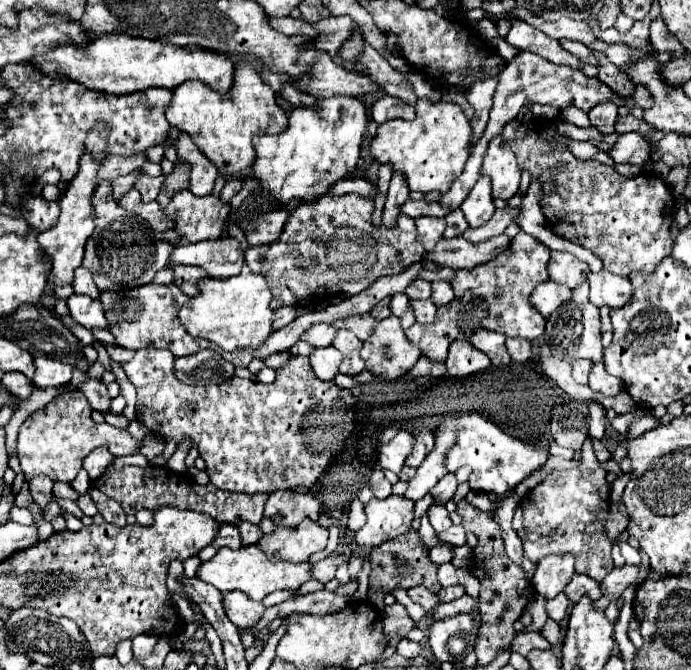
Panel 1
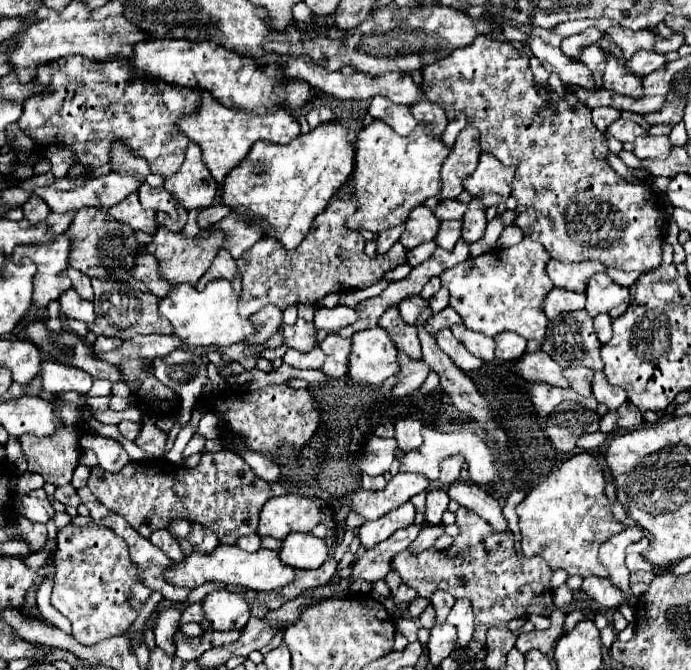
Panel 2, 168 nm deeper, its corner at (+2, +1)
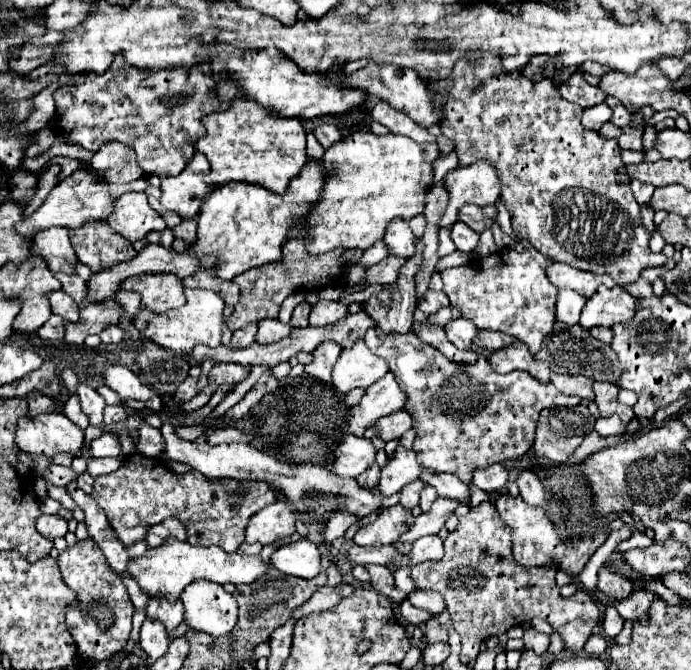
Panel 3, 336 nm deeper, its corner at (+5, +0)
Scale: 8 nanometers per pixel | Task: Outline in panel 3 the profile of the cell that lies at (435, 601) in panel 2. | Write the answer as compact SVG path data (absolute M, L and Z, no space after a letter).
M442 612L438 616L432 616L426 622L426 640L428 640L428 644L446 642L448 640L450 626L452 626L452 622L450 622L450 614L448 612Z

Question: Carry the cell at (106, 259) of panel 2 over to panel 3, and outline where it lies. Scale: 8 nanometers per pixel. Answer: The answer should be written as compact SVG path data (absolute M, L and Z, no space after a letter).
M48 228L34 236L32 252L46 258L50 272L66 272L72 274L76 268L76 254L70 246L70 238L66 228Z

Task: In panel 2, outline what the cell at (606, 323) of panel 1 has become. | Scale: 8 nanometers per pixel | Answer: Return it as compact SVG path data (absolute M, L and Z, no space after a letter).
M607 313L595 317L595 333L601 343L607 343L611 339L611 317Z

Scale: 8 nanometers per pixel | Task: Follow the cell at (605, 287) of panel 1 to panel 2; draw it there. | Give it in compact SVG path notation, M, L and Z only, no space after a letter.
M597 273L587 281L587 305L591 317L599 313L609 313L611 317L619 317L625 313L629 305L629 289L611 281L605 273Z

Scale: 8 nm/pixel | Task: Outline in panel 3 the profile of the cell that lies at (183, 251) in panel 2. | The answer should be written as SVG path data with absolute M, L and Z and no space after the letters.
M146 274L126 278L122 290L138 292L142 296L142 308L162 314L172 308L180 308L186 302L184 284L174 274Z

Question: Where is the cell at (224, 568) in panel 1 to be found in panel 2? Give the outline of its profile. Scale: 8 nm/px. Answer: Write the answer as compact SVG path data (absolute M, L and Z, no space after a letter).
M219 545L209 555L193 551L181 563L175 563L171 569L165 571L165 579L179 587L195 589L203 583L223 583L223 585L243 585L243 587L259 591L259 593L269 593L271 589L289 585L293 581L293 577L295 577L295 569L289 565L283 565L277 551L259 549L257 553L245 553L235 545L231 545L231 547Z

